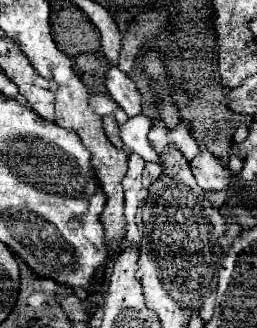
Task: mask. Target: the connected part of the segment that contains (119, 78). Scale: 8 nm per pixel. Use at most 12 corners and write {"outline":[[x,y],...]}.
{"outline":[[112,66],[106,74],[110,96],[128,118],[141,113],[142,97],[124,72]]}

